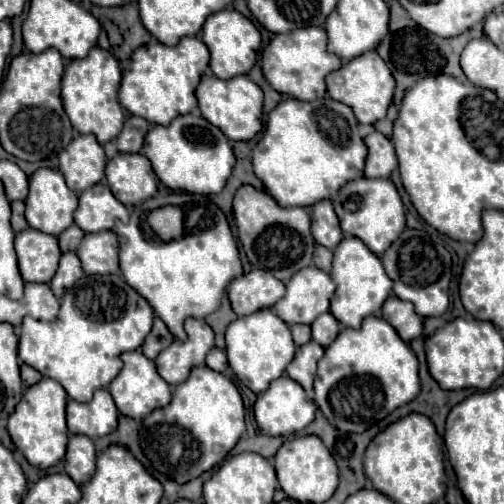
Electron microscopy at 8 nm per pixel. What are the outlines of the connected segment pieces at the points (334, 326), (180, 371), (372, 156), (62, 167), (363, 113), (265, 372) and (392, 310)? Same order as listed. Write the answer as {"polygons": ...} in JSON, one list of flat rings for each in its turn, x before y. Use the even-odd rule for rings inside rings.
{"polygons":[[[325,312,311,324,311,330,313,330,313,342,317,342,325,348,325,346,329,346,329,342,333,342,333,338,337,338,339,322,335,320,335,316,331,312]],[[187,318,185,320,187,340,173,340,169,348,165,348,157,360,157,372,171,386,185,382,191,368,203,366,207,352,213,348,213,330,205,320]],[[373,132,365,138,367,160,365,160,365,178,389,178,397,168,395,148,389,138,381,132]],[[93,134,77,136,59,154,59,172,73,192,83,192,97,184,105,174,107,156]],[[369,52,349,60,339,70,327,74,325,82,327,82,327,94,337,102,347,104,361,124,375,124,383,120,395,90,393,76,389,74,389,68,385,66,385,62,381,62,381,56,377,52]],[[269,308,257,310,251,316,243,316,231,322,225,332,225,342,227,342,225,352,233,374,241,384,245,384,255,394,265,392,271,380,283,376,285,366,293,360,295,354,289,326,281,322,281,318,277,318,277,314]],[[389,296,383,304,383,318,397,330,397,334,411,342,413,338,423,334,423,320,415,314,413,304,399,300,397,296]]]}

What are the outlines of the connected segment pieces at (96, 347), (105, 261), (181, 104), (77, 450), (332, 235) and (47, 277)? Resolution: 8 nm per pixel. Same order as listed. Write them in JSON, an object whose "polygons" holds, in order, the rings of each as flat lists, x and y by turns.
{"polygons":[[[83,276,61,298,61,310,57,320,39,322,29,316,23,320,19,334,19,358,37,372,41,372,43,376,57,380,73,400,89,402,89,398,97,388,107,388,109,382,119,374,123,366,121,354,127,350,141,348,145,336,151,330,151,324,153,324,153,308,121,276]],[[103,230,97,234,85,234,77,256,85,274,115,274,119,270,117,252,117,234,111,230]],[[181,38,175,46,149,42,131,54,131,60,123,72,119,102,133,116,141,116,151,124,169,126,173,118,189,114,197,106,195,88,207,66,209,48,199,38]],[[81,434,69,436,67,456,65,456,65,472,77,484,89,482,89,478,95,472,95,446,93,446,91,438,85,438]],[[321,200,311,208,311,232,315,242,329,250,335,250,335,246,341,242,343,234,329,200]],[[27,228,15,236,15,252,25,282,51,282,61,258,55,236]]]}

